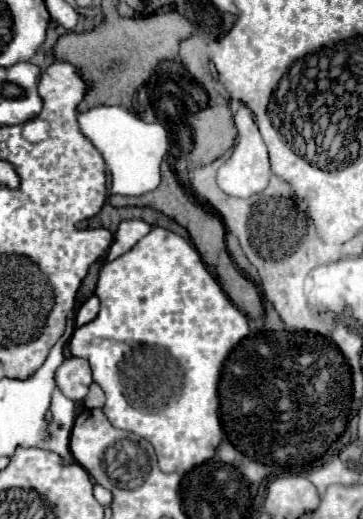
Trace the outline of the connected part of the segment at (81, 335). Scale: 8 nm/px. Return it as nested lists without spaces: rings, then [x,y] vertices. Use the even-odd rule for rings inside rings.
[[[153,227],[153,230],[141,238],[137,242],[135,248],[131,248],[127,254],[119,256],[117,260],[109,262],[103,266],[101,270],[101,276],[99,276],[99,282],[97,282],[97,290],[95,290],[99,302],[101,302],[101,310],[99,310],[99,316],[77,328],[73,338],[71,338],[71,344],[69,344],[69,350],[73,356],[79,356],[79,358],[87,358],[89,364],[91,364],[91,370],[93,370],[93,380],[103,388],[105,396],[107,396],[107,402],[103,406],[103,412],[105,416],[109,418],[109,422],[115,426],[115,428],[121,428],[121,430],[127,430],[127,432],[133,432],[145,440],[149,440],[157,452],[157,458],[159,458],[159,468],[163,472],[179,472],[179,474],[185,474],[189,472],[191,468],[195,466],[201,466],[203,462],[207,462],[209,458],[215,456],[215,450],[223,438],[223,430],[221,430],[221,420],[219,420],[219,396],[217,396],[217,386],[219,386],[219,376],[221,376],[221,368],[223,368],[223,362],[225,358],[229,356],[229,352],[243,340],[249,336],[249,322],[247,322],[247,316],[227,298],[227,294],[221,290],[221,286],[217,284],[217,280],[211,276],[211,272],[205,268],[199,252],[181,236],[169,232],[169,230],[163,230],[161,227]]]

